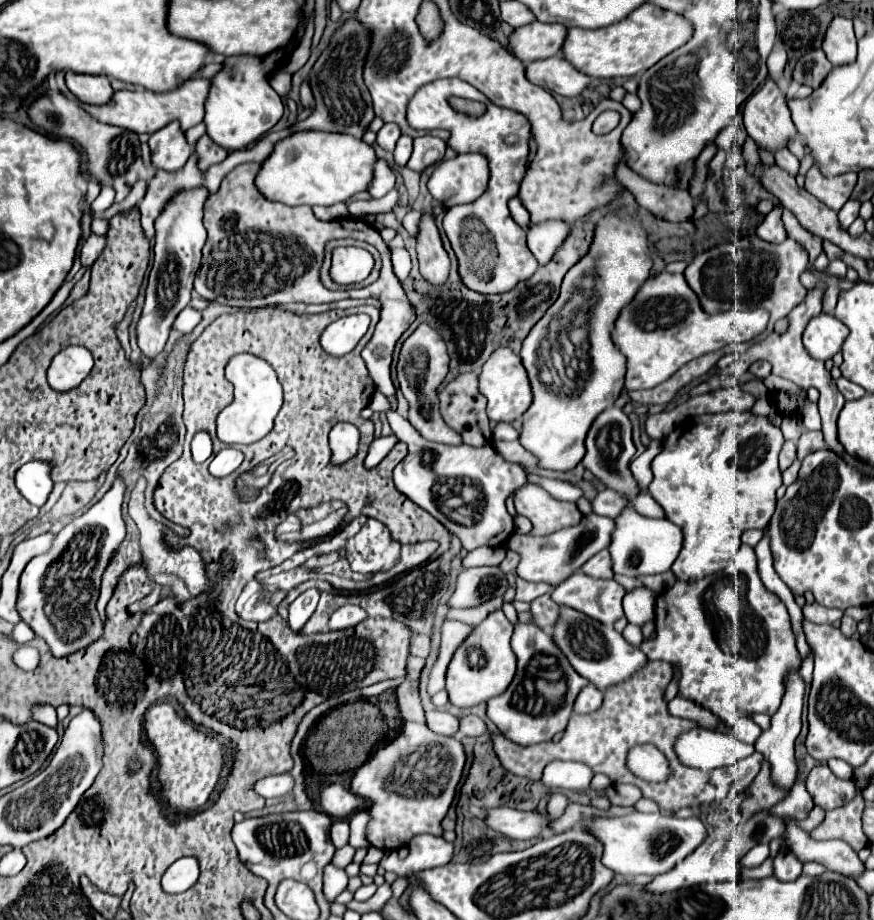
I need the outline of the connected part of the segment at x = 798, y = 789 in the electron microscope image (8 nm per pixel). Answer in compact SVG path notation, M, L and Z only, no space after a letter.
M797 780L795 786L791 788L789 796L787 796L783 802L775 804L771 810L773 810L777 816L793 816L795 820L805 820L813 806L815 806L815 804L813 804L811 796L809 796L807 790L805 790L805 782Z

